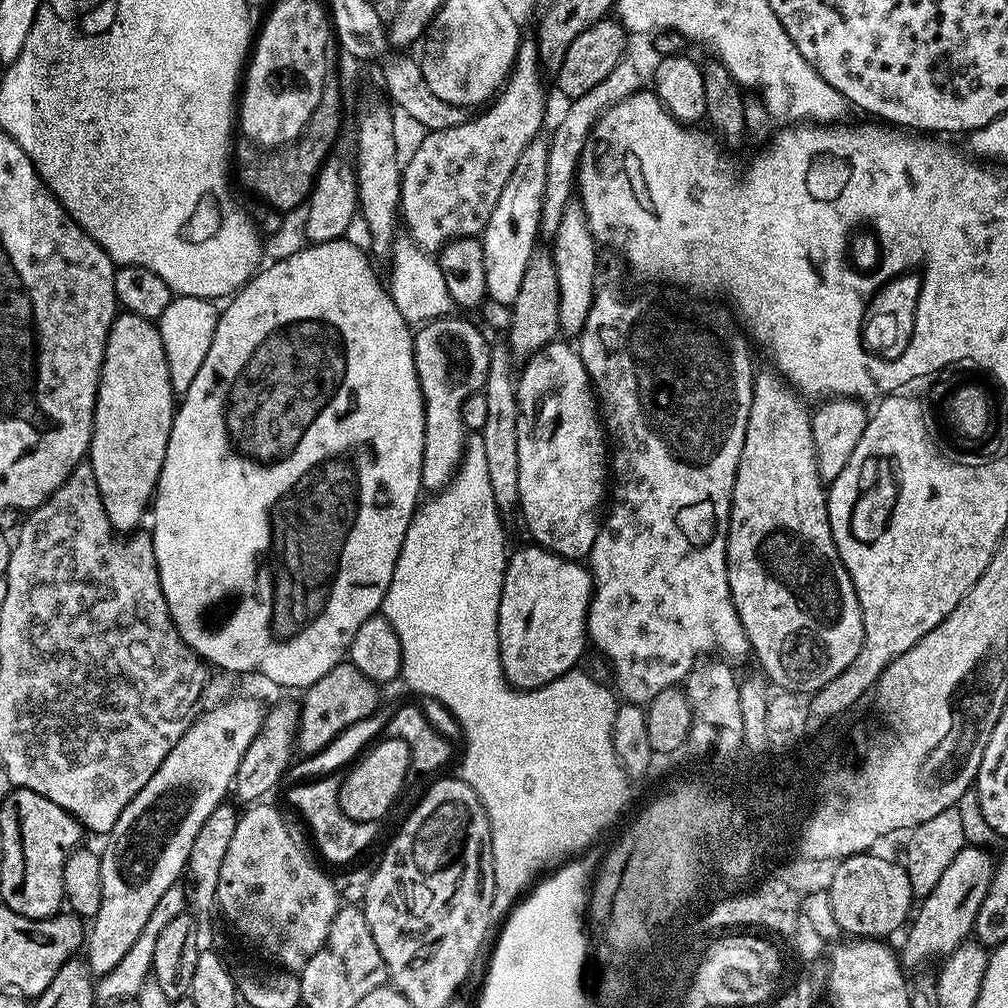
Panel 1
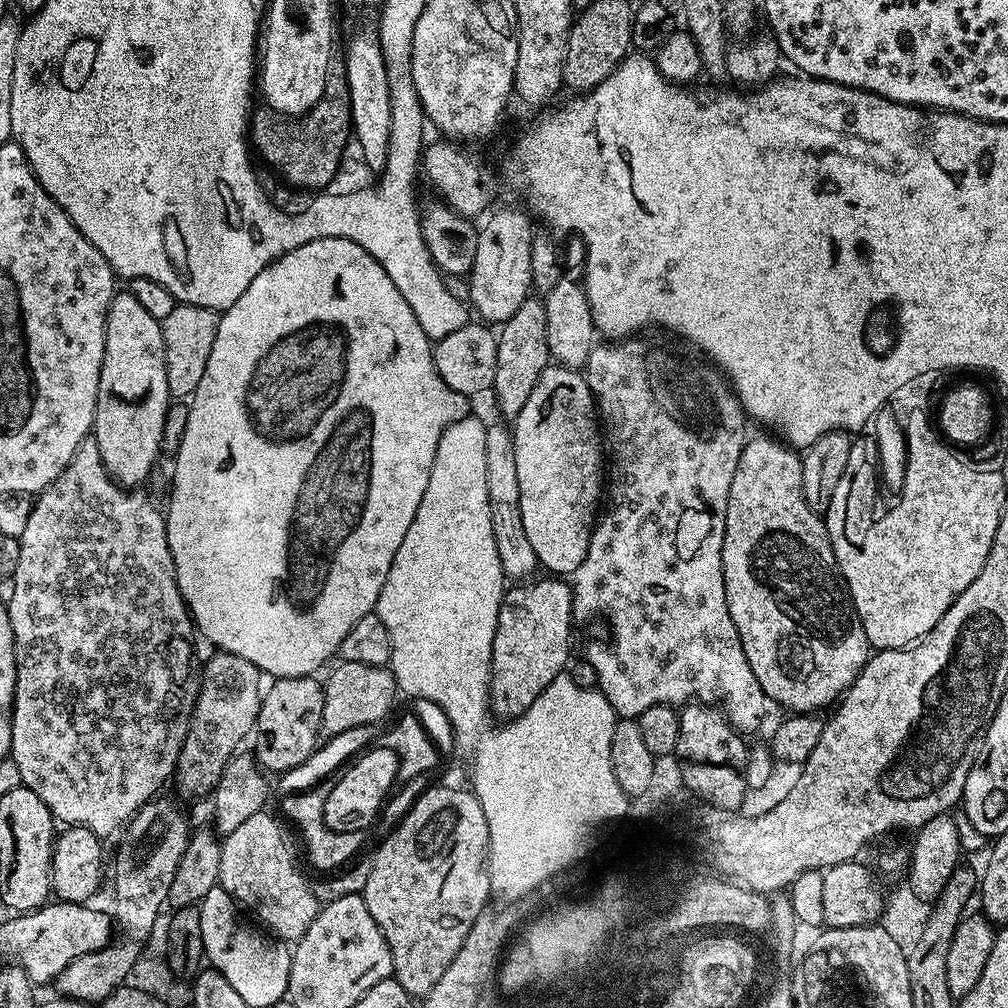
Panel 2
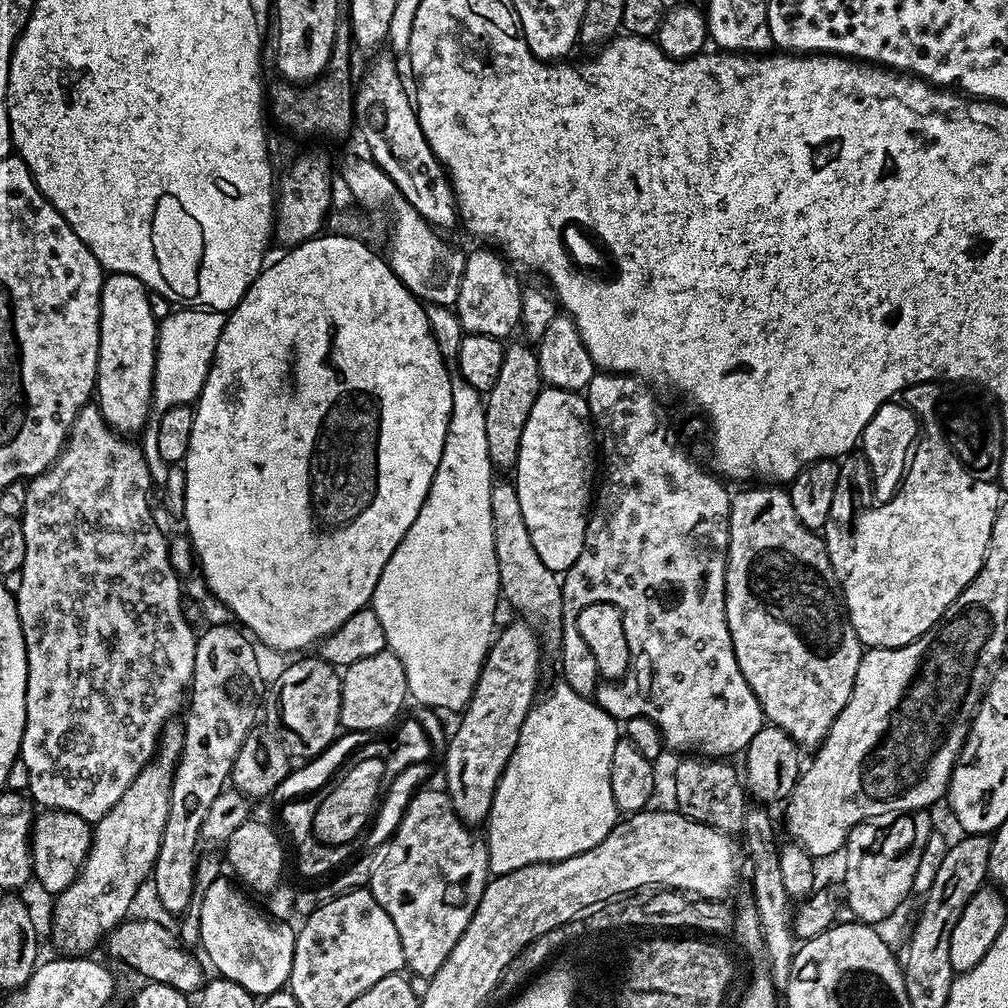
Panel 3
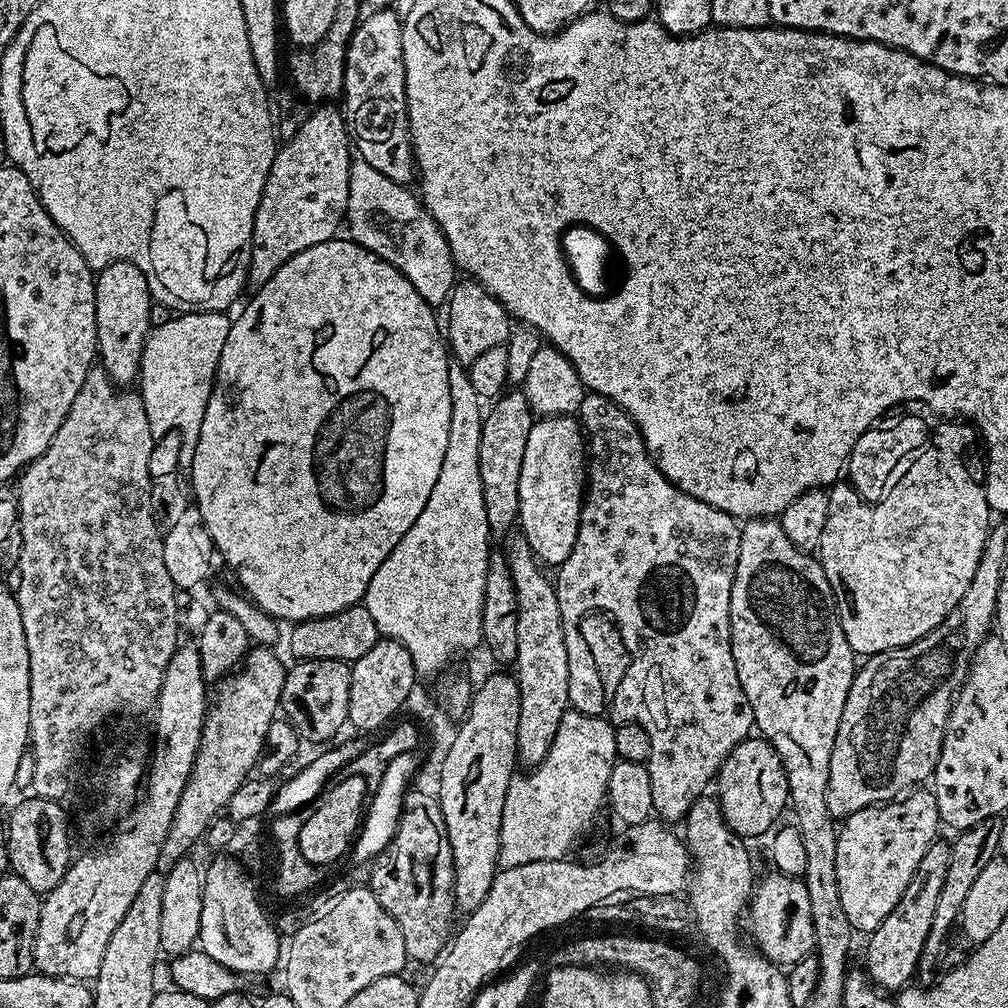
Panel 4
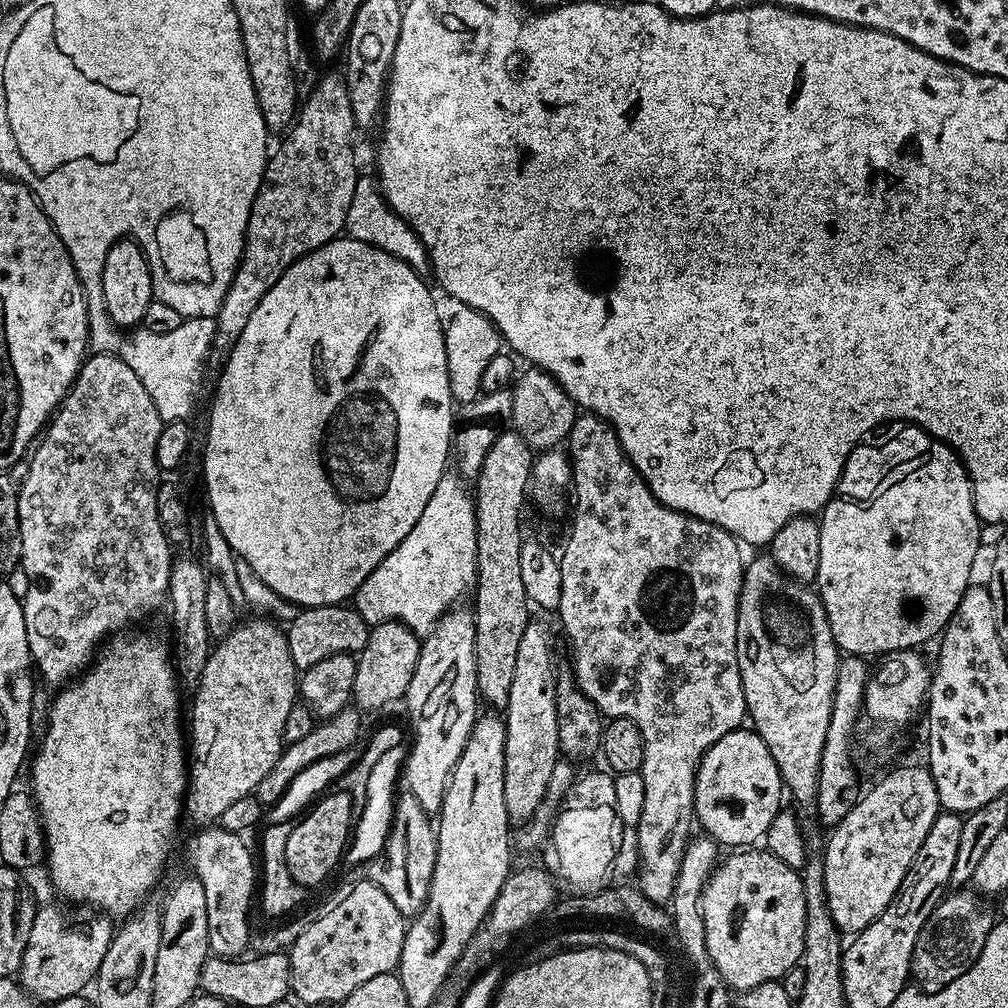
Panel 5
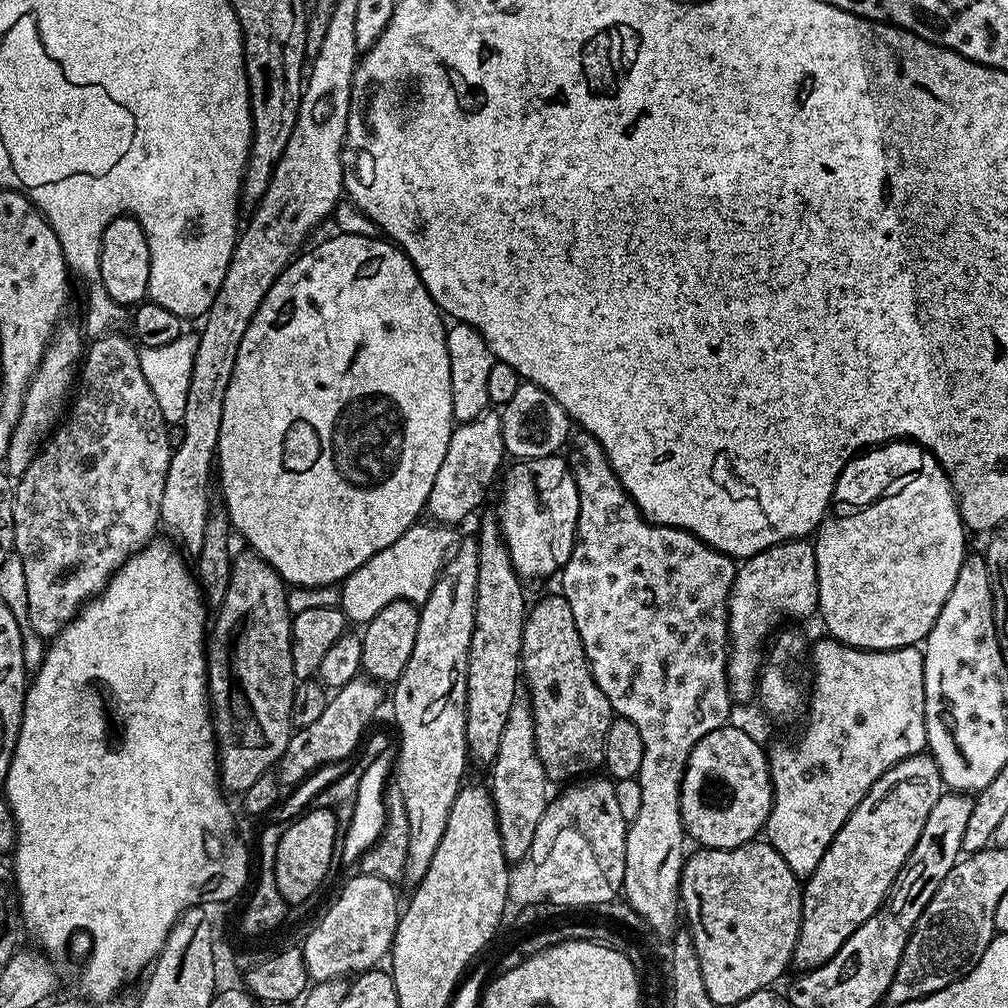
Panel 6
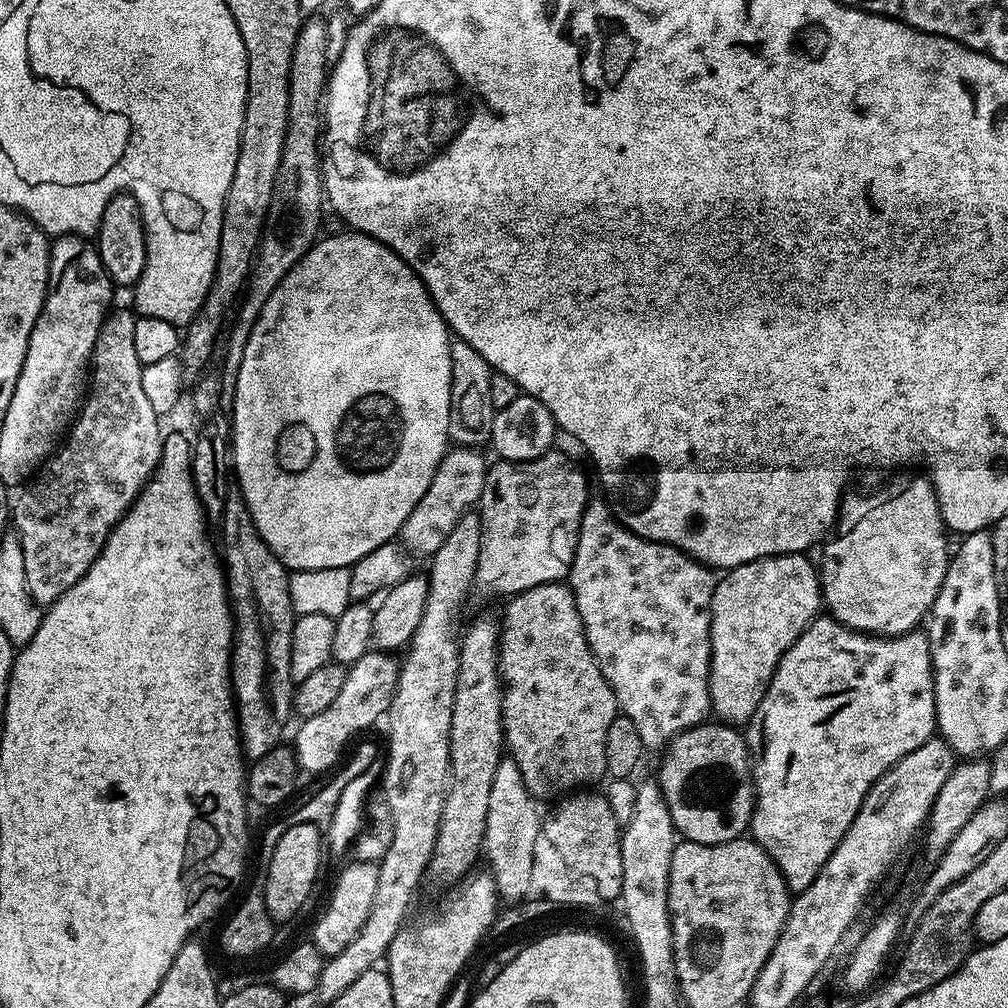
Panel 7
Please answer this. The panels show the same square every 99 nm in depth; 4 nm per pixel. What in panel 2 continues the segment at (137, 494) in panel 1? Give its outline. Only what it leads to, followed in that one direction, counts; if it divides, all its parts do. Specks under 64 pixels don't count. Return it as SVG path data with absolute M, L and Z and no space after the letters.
M126 290L117 291L108 307L106 334L104 335L104 357L98 378L98 402L94 439L102 454L102 462L112 479L125 489L132 490L143 485L157 467L160 443L164 440L164 419L168 416L170 393L166 382L166 358L161 321L150 318L150 313L142 307Z

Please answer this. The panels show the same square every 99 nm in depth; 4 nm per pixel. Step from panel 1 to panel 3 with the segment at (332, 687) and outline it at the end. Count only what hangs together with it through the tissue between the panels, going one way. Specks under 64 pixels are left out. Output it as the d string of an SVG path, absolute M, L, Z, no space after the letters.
M383 651L371 658L361 658L343 669L342 706L340 707L341 729L349 732L369 732L376 734L379 728L397 723L396 715L404 708L404 700L409 699L406 686L406 670L393 652Z

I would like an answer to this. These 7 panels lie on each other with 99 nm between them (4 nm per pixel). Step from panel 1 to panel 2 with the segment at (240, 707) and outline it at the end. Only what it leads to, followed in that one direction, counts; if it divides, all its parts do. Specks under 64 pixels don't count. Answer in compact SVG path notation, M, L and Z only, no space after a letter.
M153 798L147 804L141 804L136 809L136 815L128 821L123 829L122 836L125 840L116 848L116 865L110 868L110 878L112 874L112 888L116 891L116 901L110 907L111 915L118 925L118 935L112 943L107 944L100 952L82 954L82 958L74 958L66 970L62 970L54 981L54 988L57 988L61 997L70 1000L82 1000L85 1002L99 1002L105 1000L107 996L125 983L127 975L134 967L134 962L140 957L140 952L147 942L147 936L153 929L154 918L165 909L168 904L168 891L170 882L174 882L174 874L178 870L178 862L188 845L190 827L188 820L184 817L184 812L172 800L160 800Z

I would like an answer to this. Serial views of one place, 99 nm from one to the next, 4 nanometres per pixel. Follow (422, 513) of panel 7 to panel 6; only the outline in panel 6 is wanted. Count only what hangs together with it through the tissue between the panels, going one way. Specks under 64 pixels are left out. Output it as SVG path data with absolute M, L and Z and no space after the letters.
M494 410L485 412L469 423L459 423L451 429L449 436L450 443L428 495L426 508L433 521L444 526L456 526L483 502L496 474L498 476L501 471L500 466L506 453L501 418Z

